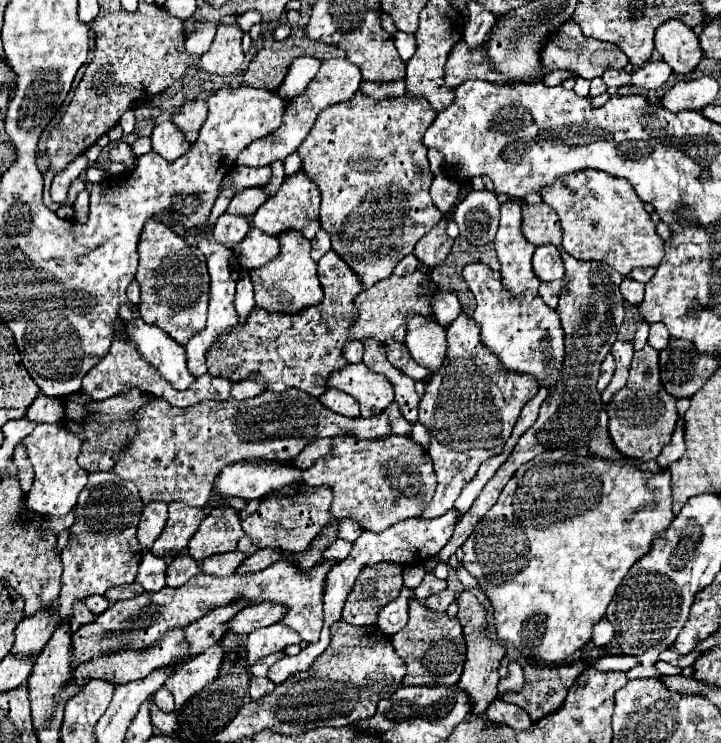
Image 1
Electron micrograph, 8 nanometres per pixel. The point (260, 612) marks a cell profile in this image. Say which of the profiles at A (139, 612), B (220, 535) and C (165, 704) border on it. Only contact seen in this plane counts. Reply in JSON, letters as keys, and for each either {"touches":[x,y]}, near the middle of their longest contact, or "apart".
{"A":{"touches":[273,602]},"B":"apart","C":"apart"}

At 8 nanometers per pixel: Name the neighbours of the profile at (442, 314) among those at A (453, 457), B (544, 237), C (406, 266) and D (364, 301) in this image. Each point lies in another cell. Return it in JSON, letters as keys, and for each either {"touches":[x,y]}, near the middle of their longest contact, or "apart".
{"A":{"touches":[453,320]},"B":"apart","C":"apart","D":{"touches":[430,301]}}

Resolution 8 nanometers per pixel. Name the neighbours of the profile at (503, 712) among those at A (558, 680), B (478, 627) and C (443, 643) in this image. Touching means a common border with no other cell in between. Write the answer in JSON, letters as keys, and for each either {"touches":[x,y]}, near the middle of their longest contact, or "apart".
{"A":{"touches":[519,707]},"B":{"touches":[489,704]},"C":"apart"}

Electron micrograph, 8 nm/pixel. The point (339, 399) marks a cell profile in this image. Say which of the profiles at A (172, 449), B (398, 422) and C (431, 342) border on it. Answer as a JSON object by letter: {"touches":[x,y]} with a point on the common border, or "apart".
{"A":{"touches":[336,411]},"B":"apart","C":"apart"}

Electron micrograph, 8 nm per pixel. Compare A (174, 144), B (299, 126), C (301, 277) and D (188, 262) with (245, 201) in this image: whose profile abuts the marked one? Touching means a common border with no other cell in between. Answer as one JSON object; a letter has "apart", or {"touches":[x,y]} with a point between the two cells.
{"A":"apart","B":"apart","C":"apart","D":"apart"}

